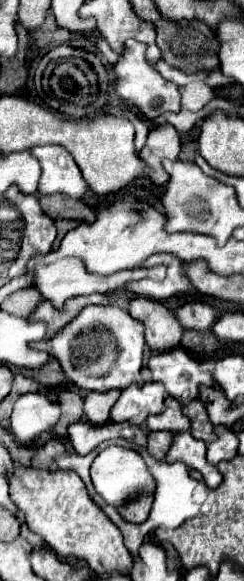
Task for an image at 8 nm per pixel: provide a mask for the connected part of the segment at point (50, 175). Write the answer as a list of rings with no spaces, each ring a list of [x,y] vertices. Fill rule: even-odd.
[[[35,146],[31,152],[43,170],[39,180],[41,194],[63,192],[73,198],[81,198],[85,194],[87,184],[81,176],[81,170],[63,146]]]

